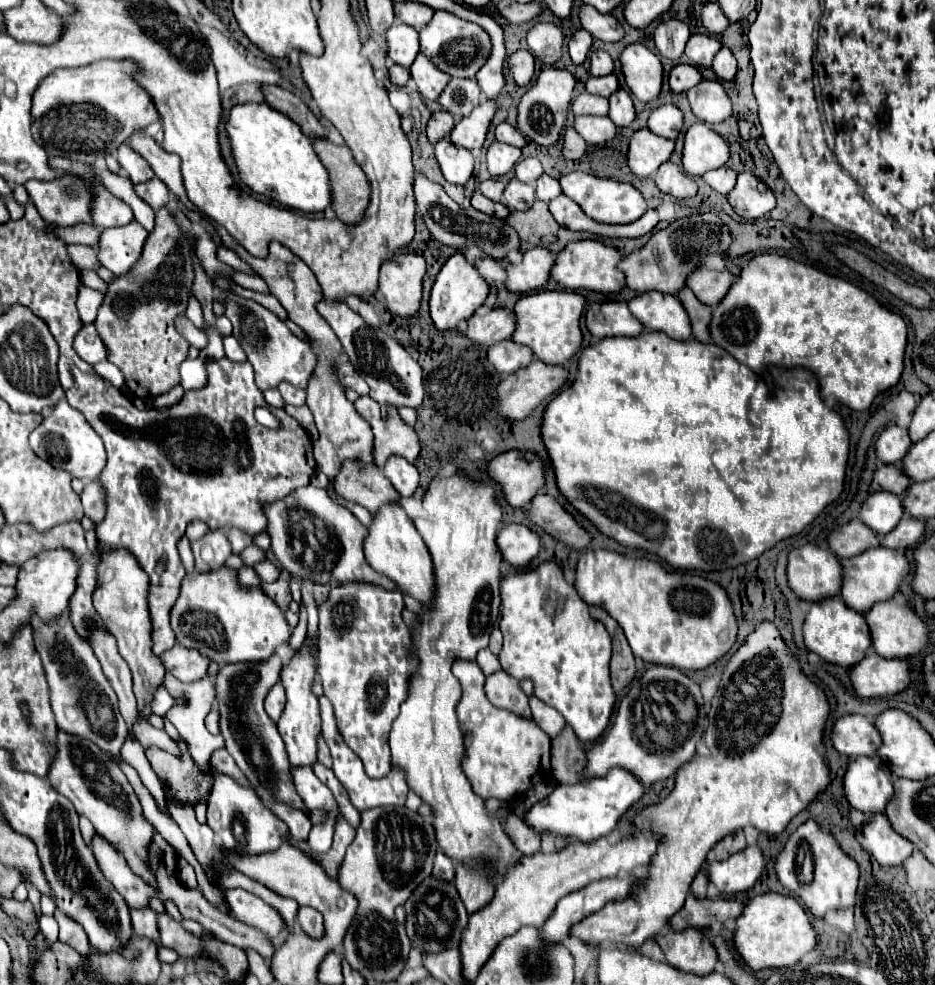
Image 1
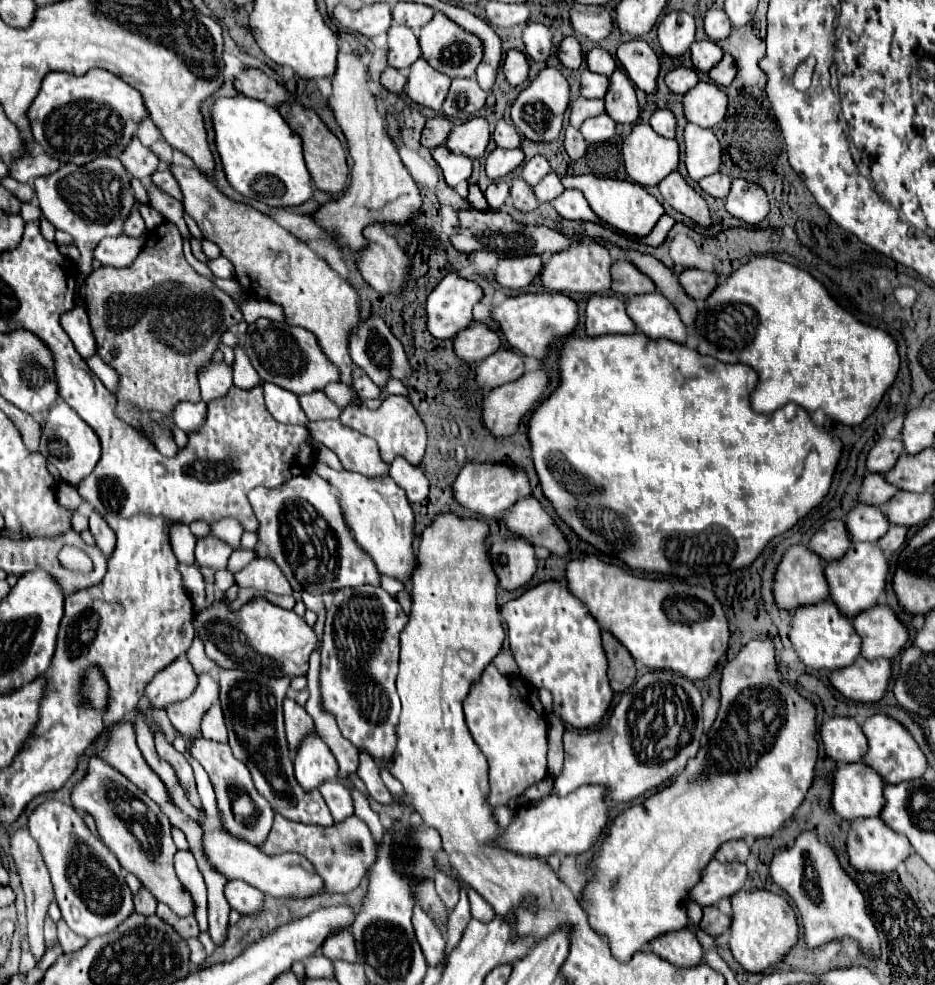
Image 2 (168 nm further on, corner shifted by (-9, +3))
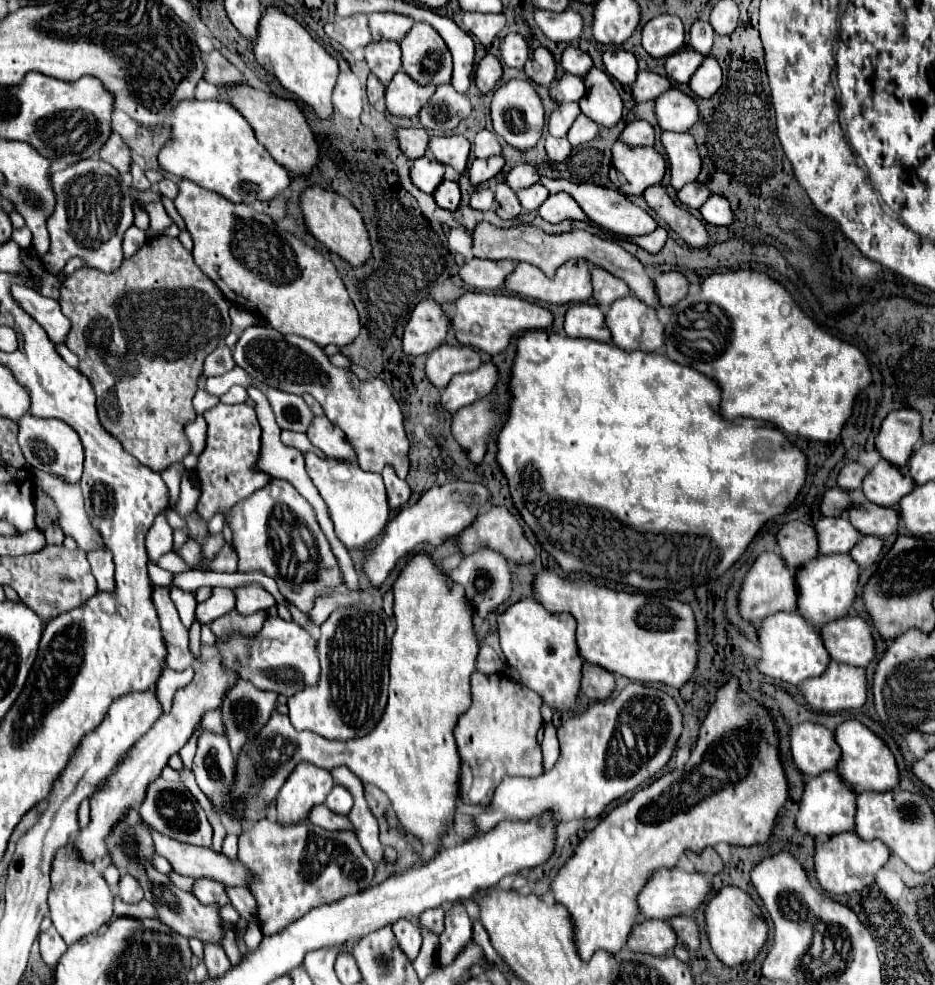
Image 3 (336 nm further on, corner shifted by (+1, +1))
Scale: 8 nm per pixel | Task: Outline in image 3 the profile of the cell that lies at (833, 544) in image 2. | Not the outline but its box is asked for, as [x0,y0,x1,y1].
[775,521,817,571]

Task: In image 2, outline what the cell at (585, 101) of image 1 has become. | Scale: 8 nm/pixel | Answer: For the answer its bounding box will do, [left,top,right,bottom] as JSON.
[569,97,605,127]

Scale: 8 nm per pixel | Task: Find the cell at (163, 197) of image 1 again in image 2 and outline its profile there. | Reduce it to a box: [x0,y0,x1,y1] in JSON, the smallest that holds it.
[151,167,181,199]

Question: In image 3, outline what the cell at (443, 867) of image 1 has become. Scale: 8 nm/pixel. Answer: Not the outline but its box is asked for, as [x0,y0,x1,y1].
[417,907,443,935]

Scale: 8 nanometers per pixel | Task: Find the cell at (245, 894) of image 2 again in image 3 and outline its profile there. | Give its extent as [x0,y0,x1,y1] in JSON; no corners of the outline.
[191,879,229,905]

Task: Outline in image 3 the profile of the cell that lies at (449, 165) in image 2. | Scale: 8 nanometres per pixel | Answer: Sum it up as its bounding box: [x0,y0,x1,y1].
[411,155,445,193]

